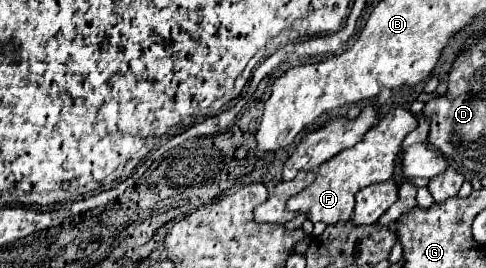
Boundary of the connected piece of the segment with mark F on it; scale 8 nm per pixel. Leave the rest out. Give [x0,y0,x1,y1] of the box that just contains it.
[287,108,417,226]

